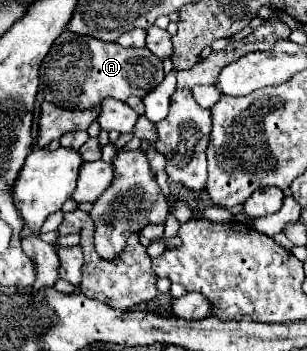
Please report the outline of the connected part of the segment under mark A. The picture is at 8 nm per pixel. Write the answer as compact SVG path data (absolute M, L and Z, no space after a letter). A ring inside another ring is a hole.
M63 31L59 39L53 43L51 51L43 59L41 79L45 83L45 101L61 107L61 109L93 109L99 105L103 97L113 97L127 101L129 97L143 97L151 89L155 89L165 77L163 63L155 57L147 47L141 49L125 49L119 43L107 43L89 35L75 35L71 31Z

